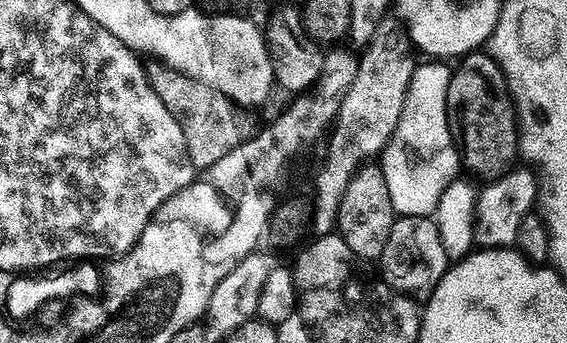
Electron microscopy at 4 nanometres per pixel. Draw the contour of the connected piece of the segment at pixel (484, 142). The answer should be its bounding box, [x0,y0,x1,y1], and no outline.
[446,50,518,177]

